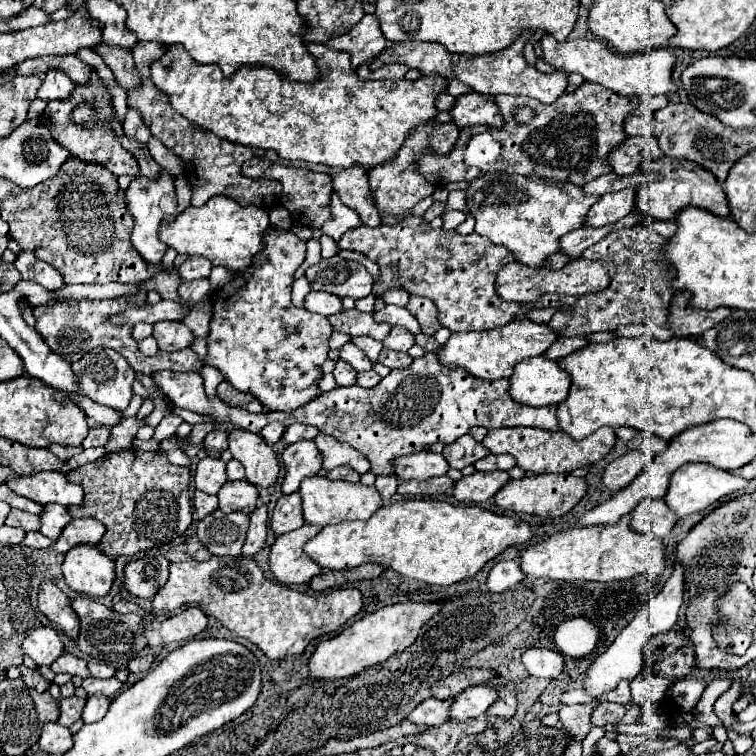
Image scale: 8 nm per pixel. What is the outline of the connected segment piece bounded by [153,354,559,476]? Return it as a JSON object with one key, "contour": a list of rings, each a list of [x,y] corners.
{"contour":[[[425,354],[415,358],[403,370],[391,370],[375,388],[335,388],[313,398],[309,404],[293,410],[293,412],[261,412],[251,414],[243,408],[229,406],[217,396],[209,398],[205,393],[201,374],[181,374],[181,372],[155,372],[155,384],[161,388],[171,406],[185,408],[203,416],[211,416],[221,424],[233,424],[237,428],[259,432],[263,426],[271,422],[281,422],[291,426],[295,422],[303,422],[319,428],[323,434],[337,438],[339,442],[347,442],[367,456],[371,462],[371,472],[393,474],[391,460],[397,456],[413,454],[425,450],[435,442],[455,442],[465,436],[469,428],[483,426],[487,430],[503,428],[503,426],[529,426],[557,432],[559,422],[555,416],[555,406],[523,406],[509,398],[509,382],[507,380],[491,380],[485,382],[481,378],[469,378],[465,370],[445,370],[441,362],[437,362],[437,354]]]}

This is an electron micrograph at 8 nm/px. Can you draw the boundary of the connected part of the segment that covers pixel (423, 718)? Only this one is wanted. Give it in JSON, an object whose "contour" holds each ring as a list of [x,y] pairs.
{"contour":[[[429,698],[425,702],[421,702],[409,716],[407,720],[415,722],[415,724],[427,724],[427,726],[441,726],[445,724],[449,718],[449,706],[453,704],[451,700],[439,700],[439,698]]]}

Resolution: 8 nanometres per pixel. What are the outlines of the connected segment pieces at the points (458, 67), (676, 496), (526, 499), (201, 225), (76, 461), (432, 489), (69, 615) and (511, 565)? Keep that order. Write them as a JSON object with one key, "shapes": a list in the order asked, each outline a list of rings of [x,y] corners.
{"shapes":[[[[525,30],[509,48],[495,52],[495,54],[483,54],[483,56],[469,56],[469,54],[451,54],[445,50],[443,44],[433,42],[399,42],[393,44],[393,48],[383,50],[377,60],[371,64],[373,70],[381,68],[385,64],[405,64],[407,68],[419,70],[423,76],[439,74],[447,80],[461,80],[471,90],[479,94],[523,94],[537,98],[541,104],[553,104],[567,88],[569,74],[556,70],[553,74],[539,72],[535,66],[529,66],[523,56],[523,48],[533,36],[533,30]]],[[[685,464],[683,468],[679,468],[673,474],[669,492],[665,494],[665,502],[669,504],[669,508],[673,512],[677,512],[679,518],[685,518],[689,514],[707,510],[711,504],[719,502],[723,496],[739,492],[745,486],[747,486],[747,480],[743,480],[743,478],[739,478],[727,470],[717,470],[715,466],[705,466],[705,464]]],[[[539,474],[531,478],[521,478],[521,480],[509,480],[495,494],[495,504],[511,512],[525,512],[525,514],[557,518],[557,516],[567,514],[585,496],[585,492],[587,492],[585,478],[575,478],[573,474]]],[[[211,198],[205,206],[189,206],[171,224],[163,224],[159,238],[177,250],[177,254],[205,256],[213,266],[223,266],[241,272],[253,264],[253,258],[263,250],[263,236],[269,230],[269,212],[257,206],[239,206],[231,198]]],[[[89,448],[89,450],[83,450],[81,454],[73,456],[65,466],[63,466],[63,474],[67,474],[71,468],[77,468],[81,464],[87,464],[87,462],[93,462],[97,458],[101,458],[105,454],[105,448]]],[[[439,476],[429,480],[399,480],[397,492],[407,496],[437,496],[451,490],[453,484],[455,480],[451,480],[449,476]]],[[[45,580],[39,586],[39,610],[53,622],[53,626],[69,636],[69,638],[77,638],[79,634],[79,618],[75,614],[75,610],[71,608],[69,598],[49,580]]],[[[501,560],[489,572],[487,586],[491,592],[503,592],[503,590],[509,590],[515,584],[519,584],[523,578],[525,578],[525,574],[515,560]]]]}

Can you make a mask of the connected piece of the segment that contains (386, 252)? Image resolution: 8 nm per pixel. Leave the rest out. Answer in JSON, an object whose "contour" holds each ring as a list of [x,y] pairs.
{"contour":[[[405,216],[401,224],[397,226],[377,226],[377,228],[369,228],[365,224],[353,228],[353,232],[345,232],[343,238],[339,240],[339,248],[347,248],[347,250],[355,250],[365,254],[367,258],[371,258],[373,262],[377,262],[379,266],[379,278],[373,284],[373,296],[381,298],[387,290],[391,288],[401,288],[407,290],[411,296],[425,296],[429,300],[435,302],[437,306],[437,318],[439,322],[449,328],[451,332],[469,332],[469,330],[489,330],[489,328],[499,328],[505,326],[507,322],[511,322],[517,314],[527,312],[521,304],[513,304],[513,302],[505,302],[503,298],[499,298],[495,294],[495,278],[497,272],[513,262],[513,256],[509,254],[509,250],[505,250],[505,246],[493,246],[487,238],[481,238],[479,234],[469,234],[469,236],[461,236],[455,230],[443,230],[437,228],[433,230],[429,226],[427,220],[423,220],[423,216]]]}

